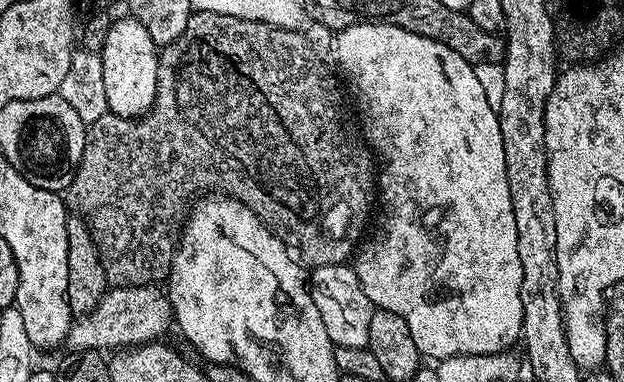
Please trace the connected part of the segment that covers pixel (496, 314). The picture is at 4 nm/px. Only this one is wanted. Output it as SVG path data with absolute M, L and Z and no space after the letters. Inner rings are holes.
M354 23L352 27L343 27L342 30L334 36L335 41L335 57L337 67L340 72L347 74L349 82L355 86L355 91L359 94L359 111L357 110L357 119L361 124L363 138L366 139L368 147L383 162L383 168L380 166L377 171L377 204L379 203L379 224L360 242L357 250L353 255L353 266L357 273L357 281L361 281L361 289L365 289L365 297L369 297L371 304L381 311L389 313L397 313L401 317L405 317L405 325L409 325L412 329L420 329L423 327L423 335L421 331L421 351L424 356L427 355L431 361L442 361L453 357L454 355L498 355L511 349L514 343L520 342L523 333L523 310L521 309L521 281L523 274L521 273L521 253L517 249L517 217L513 217L513 201L509 193L509 177L505 169L505 141L501 137L501 125L499 124L499 113L496 104L487 100L485 89L481 89L481 84L477 82L477 73L474 66L469 61L465 61L465 57L461 57L461 53L453 53L453 49L449 49L449 45L445 45L436 39L429 37L421 37L417 33L409 33L409 29L401 29L397 25L389 25L388 23Z

